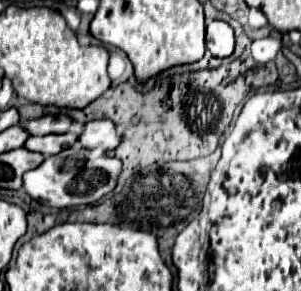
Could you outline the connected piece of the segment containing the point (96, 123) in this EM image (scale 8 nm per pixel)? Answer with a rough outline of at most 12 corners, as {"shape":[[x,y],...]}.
{"shape":[[111,120],[87,122],[79,140],[89,150],[113,150],[121,142]]}

